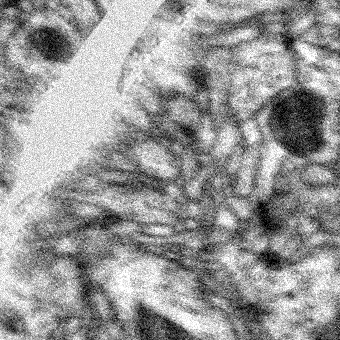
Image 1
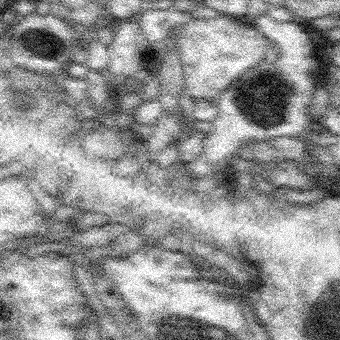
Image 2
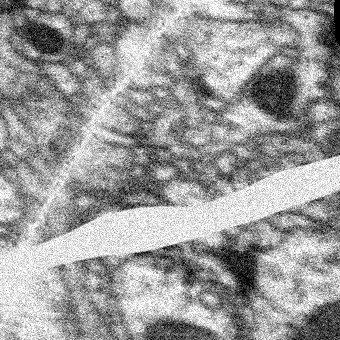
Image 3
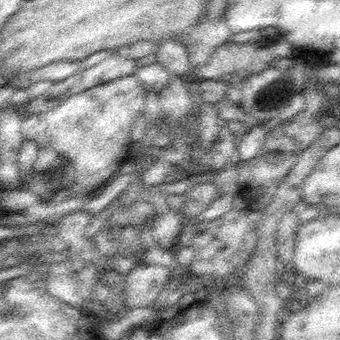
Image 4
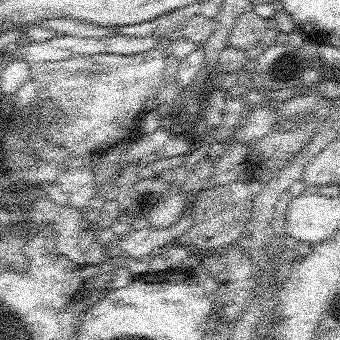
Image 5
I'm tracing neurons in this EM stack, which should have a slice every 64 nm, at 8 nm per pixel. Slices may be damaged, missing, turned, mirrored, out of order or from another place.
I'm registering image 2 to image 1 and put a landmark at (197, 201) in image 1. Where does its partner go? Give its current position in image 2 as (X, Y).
(138, 172)

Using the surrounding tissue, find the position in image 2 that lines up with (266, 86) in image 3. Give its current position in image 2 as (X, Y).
(252, 93)

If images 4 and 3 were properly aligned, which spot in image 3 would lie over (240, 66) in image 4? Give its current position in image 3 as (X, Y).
(72, 11)

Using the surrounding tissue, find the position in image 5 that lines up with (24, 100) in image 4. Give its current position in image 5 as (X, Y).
(35, 44)

